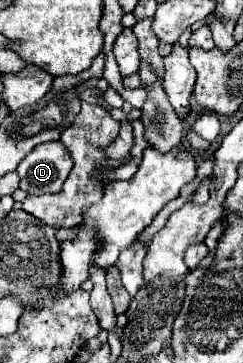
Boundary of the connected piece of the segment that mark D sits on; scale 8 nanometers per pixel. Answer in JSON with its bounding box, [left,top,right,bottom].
[17,141,73,195]

